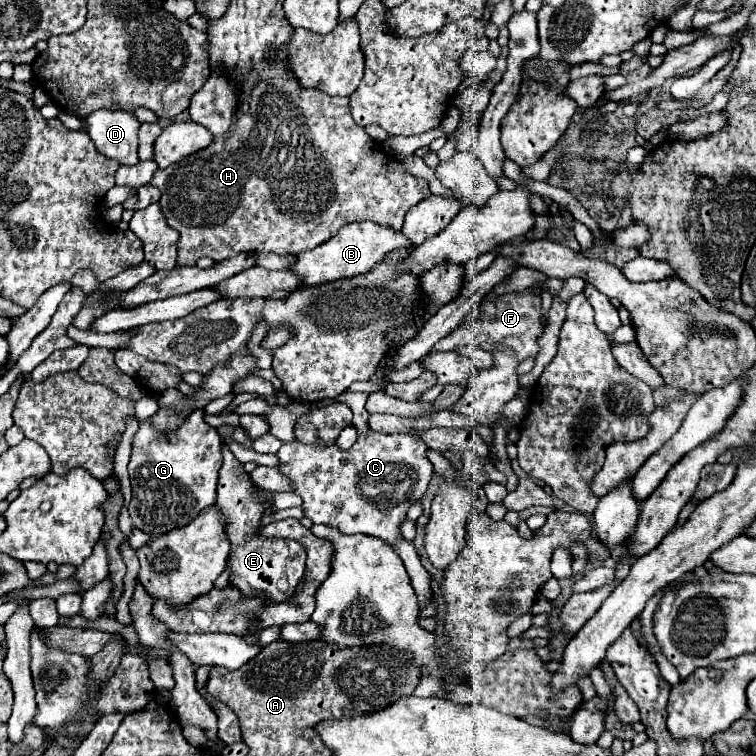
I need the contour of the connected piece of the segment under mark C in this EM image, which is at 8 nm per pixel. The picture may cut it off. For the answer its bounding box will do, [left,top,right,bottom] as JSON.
[277,429,433,611]

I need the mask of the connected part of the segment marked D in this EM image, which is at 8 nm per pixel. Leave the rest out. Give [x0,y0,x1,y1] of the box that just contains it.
[87,109,141,165]

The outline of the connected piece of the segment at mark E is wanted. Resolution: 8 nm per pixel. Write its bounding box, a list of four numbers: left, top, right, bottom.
[217,445,307,603]

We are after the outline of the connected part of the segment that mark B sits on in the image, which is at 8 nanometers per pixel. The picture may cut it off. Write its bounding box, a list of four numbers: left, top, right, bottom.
[291,221,411,285]

